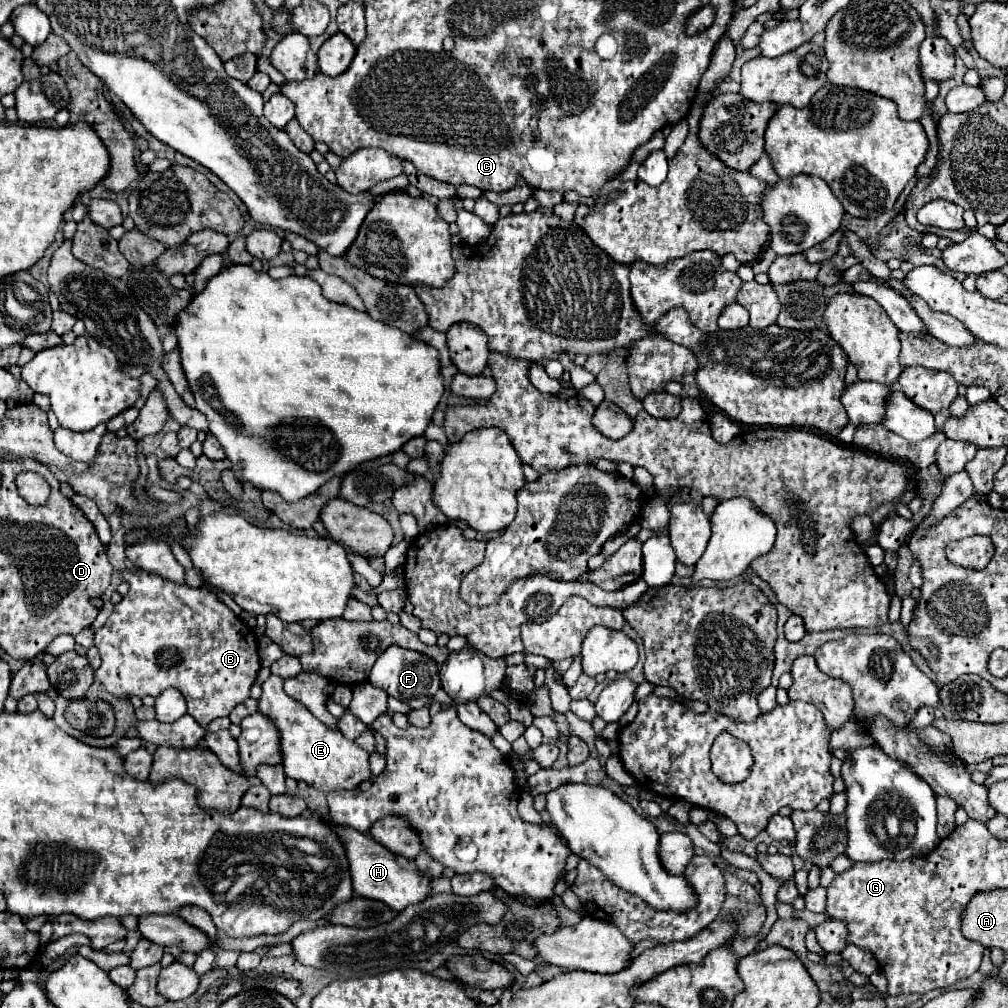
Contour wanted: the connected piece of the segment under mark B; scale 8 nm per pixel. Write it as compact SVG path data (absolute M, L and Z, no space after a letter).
M125 570L121 578L129 582L129 592L119 604L113 606L105 626L95 632L95 646L101 656L101 666L95 670L95 678L109 694L129 700L133 696L159 696L165 688L175 686L187 700L187 712L201 726L207 726L219 716L229 716L233 706L249 698L249 688L253 686L257 670L261 668L253 628L235 616L207 588L177 586L145 570Z

